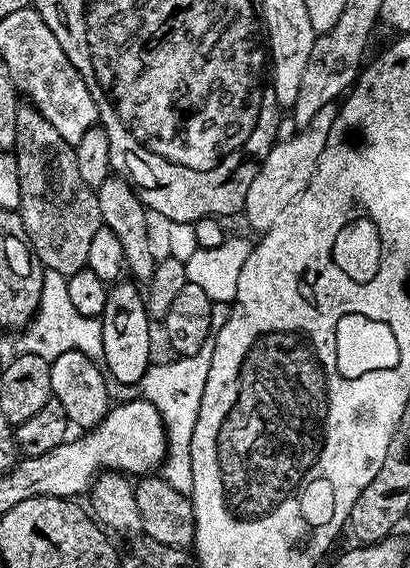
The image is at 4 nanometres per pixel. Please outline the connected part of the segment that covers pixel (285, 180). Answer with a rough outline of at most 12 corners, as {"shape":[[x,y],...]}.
{"shape":[[336,113],[275,141],[248,188],[257,232],[280,220],[318,167]]}

